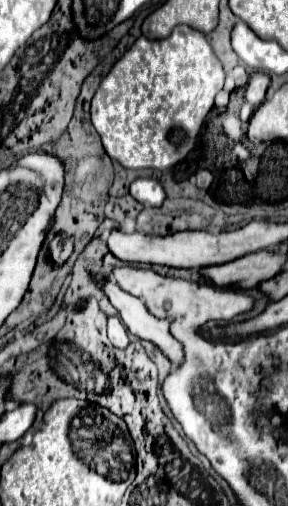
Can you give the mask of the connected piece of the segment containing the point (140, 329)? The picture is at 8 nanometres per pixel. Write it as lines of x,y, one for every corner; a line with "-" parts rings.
106,278
106,282
102,282
100,286
110,304
118,310
130,334
156,344
174,366
182,360
182,344
174,336
170,336
166,320
158,320
152,314
148,314
146,306
142,306
138,298
130,298
130,294
120,290
112,278

